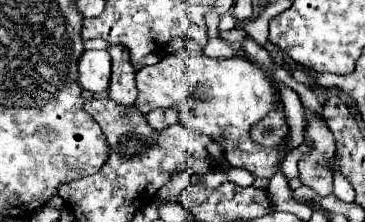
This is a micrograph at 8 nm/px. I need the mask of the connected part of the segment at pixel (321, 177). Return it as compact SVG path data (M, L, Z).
M309 109L305 113L309 119L307 141L313 141L315 149L299 161L299 179L319 197L325 197L333 193L333 171L329 169L329 161L335 157L335 139L315 113Z

